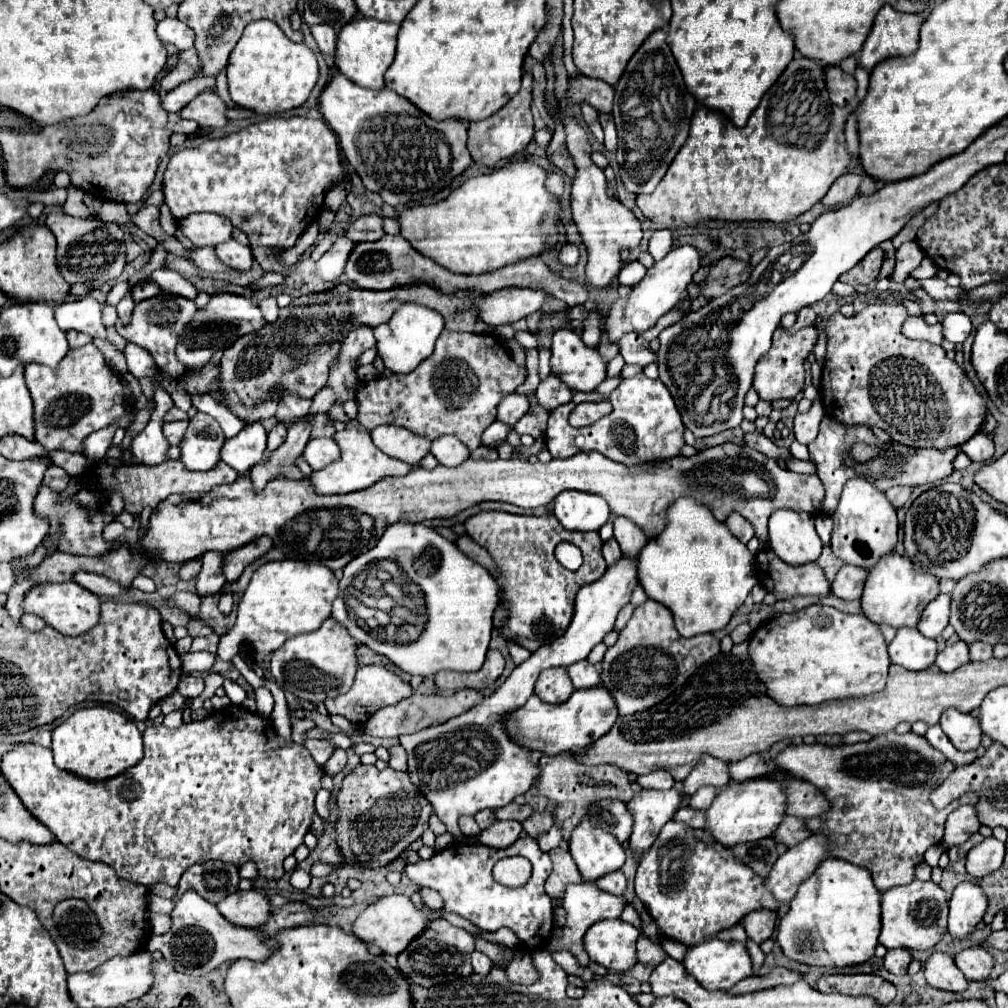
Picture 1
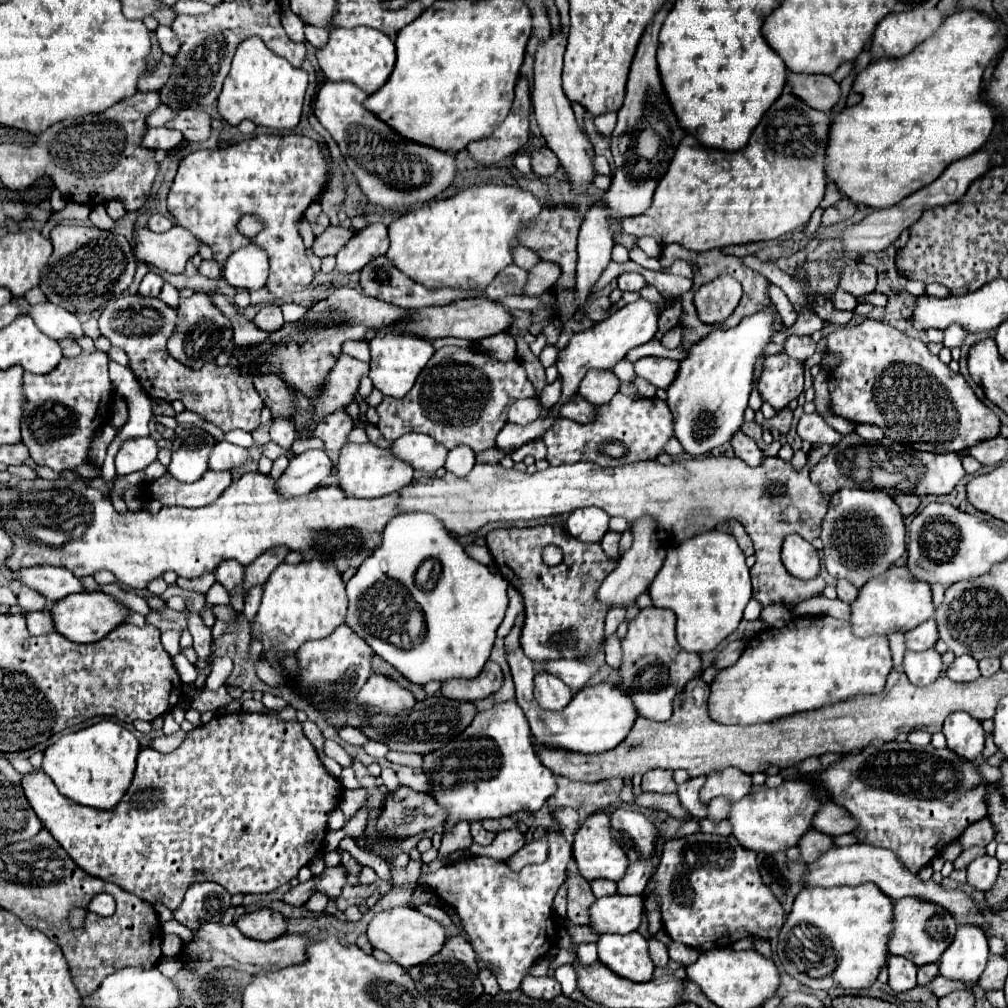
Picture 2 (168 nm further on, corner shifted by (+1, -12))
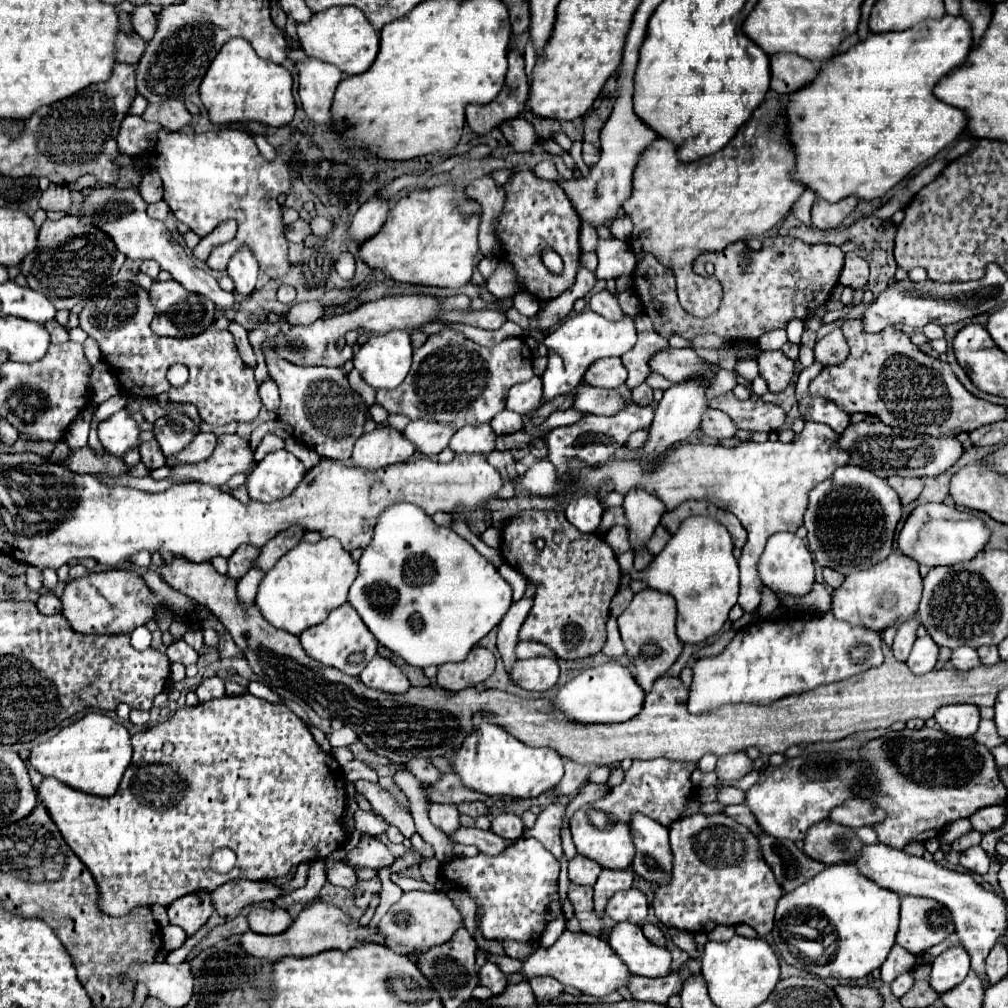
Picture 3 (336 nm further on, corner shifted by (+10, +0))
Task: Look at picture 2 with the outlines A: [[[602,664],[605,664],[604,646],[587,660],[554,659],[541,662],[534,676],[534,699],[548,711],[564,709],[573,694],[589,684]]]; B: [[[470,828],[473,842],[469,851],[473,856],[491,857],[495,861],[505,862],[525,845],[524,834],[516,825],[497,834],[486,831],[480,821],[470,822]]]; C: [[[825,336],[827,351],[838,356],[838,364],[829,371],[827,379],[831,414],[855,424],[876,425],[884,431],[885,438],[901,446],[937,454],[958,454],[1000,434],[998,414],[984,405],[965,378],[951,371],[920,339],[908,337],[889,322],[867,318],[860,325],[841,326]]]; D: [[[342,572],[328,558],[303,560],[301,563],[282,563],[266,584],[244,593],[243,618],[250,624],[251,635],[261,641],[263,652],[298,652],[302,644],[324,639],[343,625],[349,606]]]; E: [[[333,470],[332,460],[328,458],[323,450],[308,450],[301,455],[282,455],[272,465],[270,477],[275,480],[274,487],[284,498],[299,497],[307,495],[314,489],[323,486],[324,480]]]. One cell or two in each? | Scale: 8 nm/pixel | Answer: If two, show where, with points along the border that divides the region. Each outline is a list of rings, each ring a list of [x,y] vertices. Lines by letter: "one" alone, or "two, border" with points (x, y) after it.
A: two, border (539, 670), (557, 676), (573, 693)
B: two, border (495, 834), (487, 845), (473, 842)
C: one
D: two, border (263, 586), (260, 604), (250, 624)
E: two, border (290, 455), (287, 465), (277, 477), (277, 480)

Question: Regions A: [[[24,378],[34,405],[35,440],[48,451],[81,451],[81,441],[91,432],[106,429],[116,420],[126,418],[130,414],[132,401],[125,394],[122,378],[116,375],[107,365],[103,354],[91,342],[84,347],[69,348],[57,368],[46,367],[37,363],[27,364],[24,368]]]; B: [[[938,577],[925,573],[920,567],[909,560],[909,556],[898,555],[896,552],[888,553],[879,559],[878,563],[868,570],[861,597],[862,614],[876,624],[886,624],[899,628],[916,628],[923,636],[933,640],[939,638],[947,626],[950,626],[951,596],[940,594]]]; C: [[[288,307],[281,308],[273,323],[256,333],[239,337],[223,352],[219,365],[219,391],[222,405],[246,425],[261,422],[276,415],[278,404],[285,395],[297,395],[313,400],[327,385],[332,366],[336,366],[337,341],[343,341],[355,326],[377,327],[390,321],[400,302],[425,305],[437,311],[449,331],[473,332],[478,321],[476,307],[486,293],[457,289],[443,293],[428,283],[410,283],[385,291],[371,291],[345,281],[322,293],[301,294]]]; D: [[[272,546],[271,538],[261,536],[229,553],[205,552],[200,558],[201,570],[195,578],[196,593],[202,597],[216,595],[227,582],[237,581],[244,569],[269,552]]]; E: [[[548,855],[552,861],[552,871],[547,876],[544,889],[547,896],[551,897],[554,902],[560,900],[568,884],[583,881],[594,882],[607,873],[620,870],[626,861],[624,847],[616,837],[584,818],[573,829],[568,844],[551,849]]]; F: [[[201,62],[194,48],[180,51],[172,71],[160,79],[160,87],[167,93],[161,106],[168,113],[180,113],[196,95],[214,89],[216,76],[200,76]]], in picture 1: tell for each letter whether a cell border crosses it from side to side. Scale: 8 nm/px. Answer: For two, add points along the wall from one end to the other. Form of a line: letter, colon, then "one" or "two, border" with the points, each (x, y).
A: one
B: two, border (940, 594), (923, 609), (916, 627)
C: one
D: two, border (223, 554), (220, 568), (223, 577), (227, 581)
E: two, border (566, 846), (578, 873), (584, 880)
F: two, border (199, 74), (197, 73), (168, 92)

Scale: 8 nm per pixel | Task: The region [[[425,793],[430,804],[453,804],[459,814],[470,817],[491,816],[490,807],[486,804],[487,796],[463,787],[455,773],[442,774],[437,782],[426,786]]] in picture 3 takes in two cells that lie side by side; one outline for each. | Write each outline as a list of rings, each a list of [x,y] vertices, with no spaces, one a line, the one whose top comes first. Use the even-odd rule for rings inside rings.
[[[444,773],[437,782],[426,786],[426,800],[430,804],[453,804],[459,806],[461,803],[470,803],[472,801],[488,802],[487,796],[482,793],[470,792],[463,787],[461,780],[455,773]]]
[[[472,801],[470,803],[461,803],[457,806],[459,814],[469,815],[470,817],[491,816],[490,807],[486,802]]]

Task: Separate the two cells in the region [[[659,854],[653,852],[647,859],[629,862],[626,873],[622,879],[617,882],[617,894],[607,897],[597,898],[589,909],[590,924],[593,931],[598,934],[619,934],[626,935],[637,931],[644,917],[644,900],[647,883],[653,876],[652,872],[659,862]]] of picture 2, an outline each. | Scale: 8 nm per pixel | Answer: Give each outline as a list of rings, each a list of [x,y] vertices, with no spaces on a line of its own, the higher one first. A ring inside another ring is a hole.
[[[655,851],[647,859],[629,862],[626,873],[617,882],[617,895],[645,897],[647,883],[651,880],[653,869],[659,862],[658,857],[659,854]]]
[[[609,895],[597,898],[589,909],[590,924],[598,934],[626,935],[637,931],[644,917],[643,896]]]

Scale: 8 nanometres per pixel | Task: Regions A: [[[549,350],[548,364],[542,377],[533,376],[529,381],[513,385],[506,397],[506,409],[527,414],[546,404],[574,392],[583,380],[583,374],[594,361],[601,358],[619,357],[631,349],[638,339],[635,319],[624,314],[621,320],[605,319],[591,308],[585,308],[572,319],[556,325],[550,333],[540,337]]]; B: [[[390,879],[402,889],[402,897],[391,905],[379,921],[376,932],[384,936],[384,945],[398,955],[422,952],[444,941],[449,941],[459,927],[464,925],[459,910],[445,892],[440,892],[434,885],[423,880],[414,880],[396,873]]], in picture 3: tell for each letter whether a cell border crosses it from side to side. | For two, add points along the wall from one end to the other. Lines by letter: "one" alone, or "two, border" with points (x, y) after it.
A: two, border (540, 378), (541, 395), (536, 409)
B: two, border (402, 892), (407, 892), (411, 889), (439, 892)

